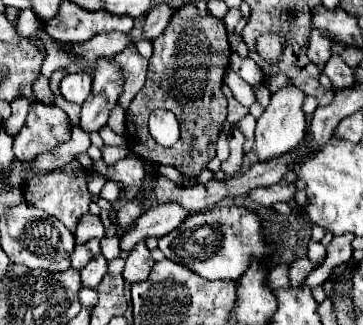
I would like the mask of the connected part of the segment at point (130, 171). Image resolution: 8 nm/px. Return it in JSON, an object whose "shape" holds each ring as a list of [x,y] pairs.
{"shape":[[[124,158],[120,162],[116,162],[114,166],[104,164],[102,160],[94,162],[92,168],[100,174],[104,174],[108,180],[114,182],[122,182],[126,186],[138,186],[144,180],[144,164],[140,158]]]}

